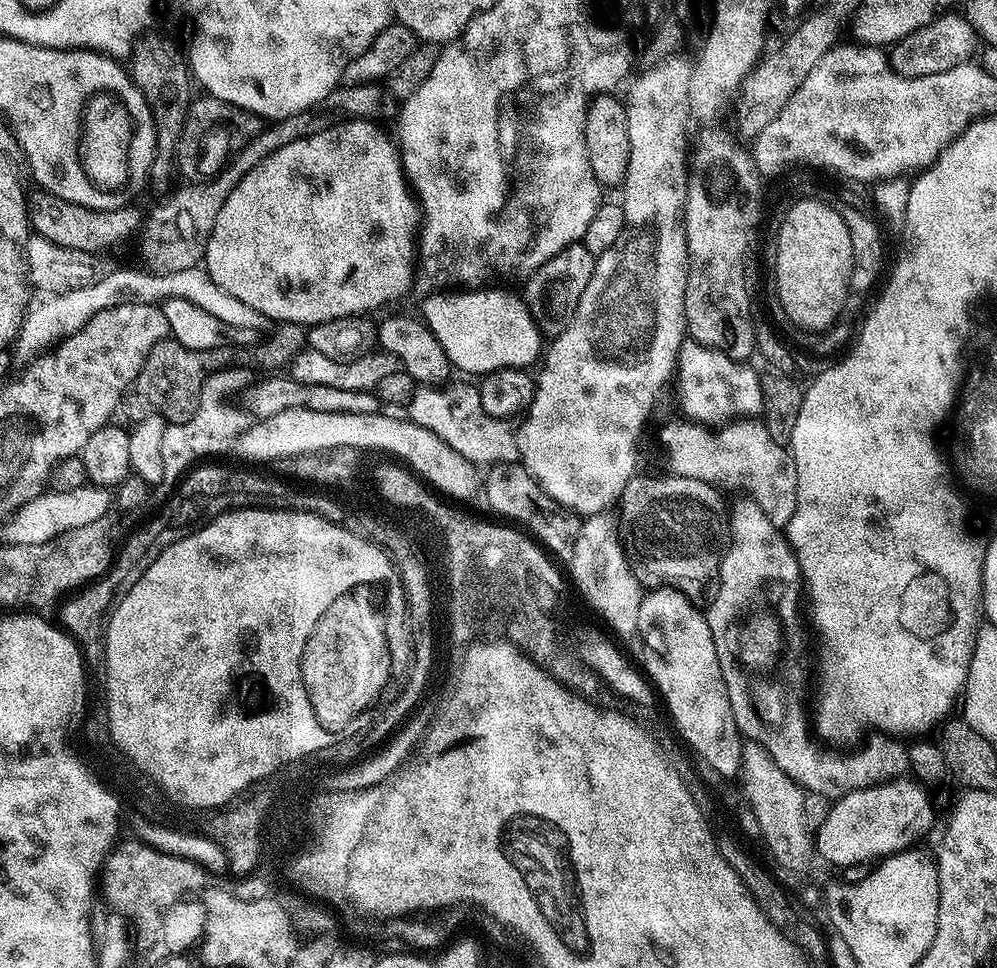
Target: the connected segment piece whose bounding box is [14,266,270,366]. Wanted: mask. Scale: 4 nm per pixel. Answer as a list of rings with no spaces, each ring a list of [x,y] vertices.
[[[203,266],[178,270],[175,274],[154,274],[136,268],[116,268],[113,272],[111,269],[105,271],[100,280],[94,282],[94,286],[82,286],[82,290],[70,290],[66,294],[48,294],[40,298],[37,304],[36,301],[29,303],[20,332],[14,341],[15,363],[20,366],[31,364],[41,354],[55,349],[66,338],[78,334],[78,330],[82,330],[82,326],[86,326],[100,311],[131,304],[159,305],[166,300],[185,300],[198,306],[198,310],[206,310],[206,314],[214,314],[214,318],[226,322],[226,326],[253,328],[258,334],[263,333],[264,327],[269,327],[268,317],[246,306],[246,302],[234,298],[234,294],[222,290],[222,286],[210,278],[208,269]]]

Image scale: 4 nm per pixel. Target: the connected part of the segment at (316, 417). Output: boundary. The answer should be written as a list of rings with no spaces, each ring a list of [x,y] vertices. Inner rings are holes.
[[[295,408],[294,410],[282,410],[282,414],[267,416],[265,420],[253,423],[245,427],[244,431],[236,437],[234,449],[244,460],[279,460],[296,455],[306,455],[308,452],[328,450],[332,446],[350,446],[359,450],[369,448],[372,452],[393,452],[397,461],[403,462],[412,472],[427,482],[437,493],[445,492],[456,500],[468,500],[481,487],[481,477],[476,477],[477,465],[470,463],[462,454],[458,454],[438,438],[438,434],[430,434],[430,430],[422,430],[422,426],[412,423],[407,418],[399,420],[396,416],[384,416],[383,411],[370,414],[346,414],[335,412],[334,414],[322,414],[322,410],[306,410]]]

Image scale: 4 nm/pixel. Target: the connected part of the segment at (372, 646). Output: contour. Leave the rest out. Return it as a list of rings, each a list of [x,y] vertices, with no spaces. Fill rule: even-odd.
[[[349,594],[332,602],[330,608],[326,610],[311,632],[314,638],[312,638],[312,642],[308,646],[308,654],[306,654],[306,682],[308,682],[308,688],[310,688],[318,714],[324,720],[328,720],[328,722],[324,722],[328,728],[340,728],[344,724],[344,720],[348,720],[362,706],[367,705],[368,700],[378,690],[378,686],[384,678],[384,664],[380,664],[382,630],[380,624],[372,622],[370,612],[356,604],[356,596]]]

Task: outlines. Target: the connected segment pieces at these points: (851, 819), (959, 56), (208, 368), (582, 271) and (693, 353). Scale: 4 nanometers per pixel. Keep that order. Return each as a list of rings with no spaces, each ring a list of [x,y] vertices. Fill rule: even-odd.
[[[897,778],[839,797],[825,814],[820,829],[817,827],[814,832],[819,859],[829,860],[841,870],[855,863],[879,862],[885,856],[909,851],[932,828],[932,806],[923,791],[915,779]]]
[[[964,14],[952,15],[937,16],[926,26],[914,30],[891,45],[890,63],[899,76],[918,78],[926,74],[942,74],[946,70],[954,70],[969,63],[977,55],[978,33],[971,20]]]
[[[163,338],[150,350],[138,378],[124,392],[121,400],[121,413],[136,423],[142,418],[160,415],[167,423],[181,424],[188,422],[194,416],[200,405],[200,394],[205,380],[213,373],[225,371],[236,364],[237,349],[231,345],[224,345],[214,350],[190,350],[176,340]],[[212,360],[212,364],[208,364]],[[148,364],[152,364],[152,380],[160,380],[160,400],[152,396],[152,380],[148,380]]]
[[[583,243],[571,244],[527,277],[522,299],[528,307],[528,313],[534,318],[536,327],[545,337],[555,338],[562,334],[562,330],[566,330],[574,310],[578,310],[582,290],[586,290],[586,285],[590,283],[595,265],[596,257],[584,248]]]
[[[685,339],[680,347],[676,359],[674,385],[680,391],[680,408],[685,417],[694,422],[701,422],[710,426],[719,425],[721,422],[730,422],[735,418],[756,418],[764,411],[764,389],[760,386],[760,376],[751,368],[751,363],[735,360],[713,348],[702,346],[696,340]]]

